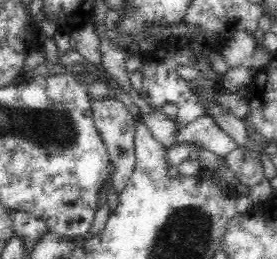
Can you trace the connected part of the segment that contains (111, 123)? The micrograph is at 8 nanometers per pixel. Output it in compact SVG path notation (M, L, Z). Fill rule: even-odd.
M90 93L87 94L90 99L91 116L95 121L98 133L102 136L102 141L108 150L110 164L113 171L112 188L114 188L117 196L121 194L126 182L135 166L134 153L134 134L136 127L136 120L133 115L129 113L126 106L119 102L114 96L110 95L103 99L96 100Z

